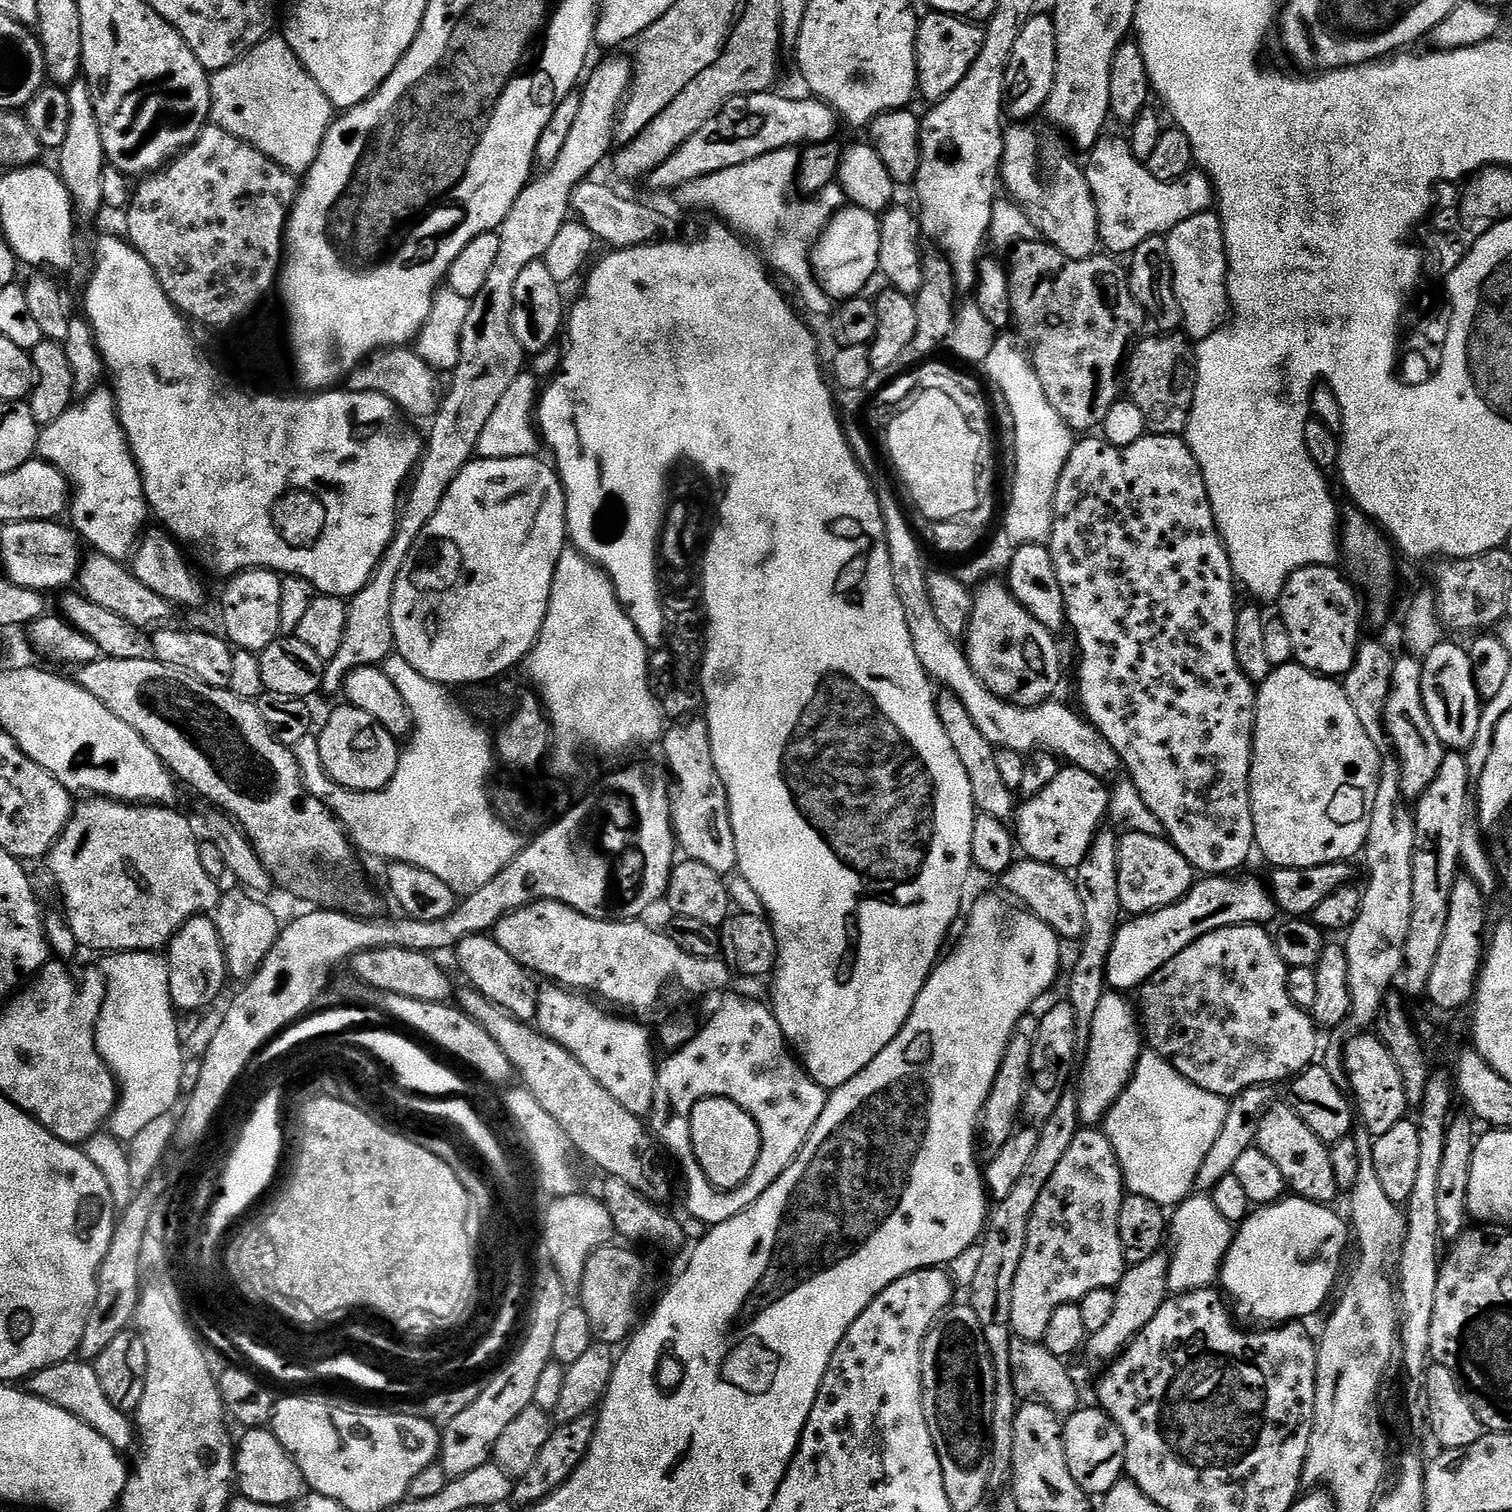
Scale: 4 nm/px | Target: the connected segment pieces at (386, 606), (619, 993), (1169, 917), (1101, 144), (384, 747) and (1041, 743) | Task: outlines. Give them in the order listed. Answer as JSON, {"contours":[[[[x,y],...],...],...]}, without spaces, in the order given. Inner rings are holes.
{"contours":[[[[608,60],[587,73],[582,84],[584,92],[579,93],[578,119],[566,138],[566,146],[562,146],[562,154],[558,154],[558,162],[554,162],[548,172],[537,175],[525,186],[522,194],[518,194],[510,214],[506,214],[500,223],[500,241],[494,267],[486,277],[484,289],[468,305],[466,326],[462,326],[458,366],[450,373],[452,385],[448,393],[443,393],[440,407],[431,417],[432,437],[427,437],[420,463],[407,485],[406,499],[398,509],[394,538],[366,586],[362,586],[362,590],[358,590],[347,601],[346,635],[342,638],[338,654],[334,654],[334,658],[324,665],[322,688],[325,693],[339,693],[343,689],[344,679],[351,672],[383,665],[393,655],[396,639],[392,629],[392,599],[398,574],[402,574],[402,566],[406,566],[406,558],[410,558],[414,542],[418,542],[422,530],[430,518],[434,518],[434,510],[442,506],[442,498],[446,498],[450,482],[454,482],[468,461],[476,456],[478,438],[482,438],[482,429],[486,427],[490,414],[494,414],[494,406],[498,406],[510,382],[514,382],[514,378],[518,378],[518,374],[526,368],[526,353],[518,338],[514,338],[512,325],[514,282],[518,282],[522,270],[526,270],[530,262],[544,259],[546,246],[550,246],[558,230],[569,223],[574,190],[595,173],[592,171],[604,159],[609,159],[613,151],[616,122],[628,89],[632,86],[633,71],[629,61],[627,64],[624,60]]],[[[539,900],[537,904],[514,910],[499,920],[494,929],[494,939],[498,946],[502,946],[502,950],[506,950],[506,954],[510,954],[510,958],[514,958],[514,962],[537,977],[545,976],[548,979],[545,981],[577,994],[591,994],[605,1005],[613,1004],[608,1006],[628,1014],[650,1011],[671,984],[677,984],[682,991],[692,996],[704,996],[707,992],[716,992],[726,987],[734,979],[733,970],[723,959],[707,960],[686,954],[686,950],[677,946],[667,931],[655,932],[650,925],[644,923],[595,920],[557,900]]],[[[1228,874],[1223,876],[1205,875],[1193,883],[1192,889],[1178,903],[1159,908],[1156,912],[1148,912],[1145,916],[1125,919],[1116,930],[1116,937],[1110,946],[1110,954],[1105,964],[1104,974],[1107,987],[1121,994],[1131,993],[1131,988],[1133,990],[1143,988],[1144,983],[1151,976],[1158,974],[1158,970],[1162,970],[1162,966],[1166,966],[1166,962],[1170,962],[1170,958],[1182,954],[1182,950],[1186,950],[1186,946],[1198,942],[1198,938],[1210,934],[1214,930],[1233,928],[1243,924],[1271,925],[1271,920],[1278,916],[1276,899],[1272,897],[1271,887],[1265,881],[1263,884],[1260,880],[1236,879],[1240,878],[1233,878]]],[[[1105,134],[1087,153],[1084,177],[1096,203],[1100,244],[1109,253],[1131,254],[1146,238],[1167,237],[1186,218],[1209,211],[1214,204],[1212,178],[1199,170],[1189,170],[1179,180],[1159,181],[1145,161],[1134,158],[1127,139]]],[[[347,702],[341,703],[341,705],[341,708],[336,708],[329,714],[324,729],[318,732],[322,766],[329,778],[350,790],[355,792],[380,792],[388,785],[390,778],[394,778],[394,770],[398,770],[402,751],[401,745],[396,745],[399,744],[397,737],[390,735],[377,720],[370,718],[370,714],[365,714],[364,711],[358,710],[353,704]]],[[[886,490],[880,492],[880,508],[886,526],[887,549],[890,550],[890,568],[898,600],[905,611],[906,626],[909,627],[914,652],[929,677],[952,692],[965,706],[970,718],[996,748],[1031,754],[1037,750],[1049,752],[1051,756],[1067,762],[1073,768],[1081,768],[1101,778],[1115,777],[1122,765],[1118,754],[1102,738],[1102,734],[1089,724],[1079,711],[1071,712],[1064,704],[1045,702],[1035,708],[1021,708],[989,691],[987,686],[974,674],[965,649],[943,630],[935,615],[929,596],[928,566],[925,566],[922,552],[906,522],[899,506]]]]}

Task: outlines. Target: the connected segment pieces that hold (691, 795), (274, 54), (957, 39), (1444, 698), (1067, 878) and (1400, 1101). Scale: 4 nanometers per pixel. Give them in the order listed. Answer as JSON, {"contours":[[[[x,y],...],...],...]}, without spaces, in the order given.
{"contours":[[[[684,718],[681,724],[669,723],[662,733],[662,745],[664,744],[664,760],[667,771],[670,773],[671,779],[674,781],[672,788],[672,829],[676,835],[676,842],[679,851],[683,853],[687,859],[694,862],[702,862],[702,866],[706,866],[710,870],[719,872],[721,874],[732,874],[737,871],[738,865],[736,862],[736,839],[734,838],[734,830],[730,822],[730,806],[728,805],[728,795],[726,794],[726,786],[722,782],[722,778],[718,774],[718,766],[714,766],[714,750],[710,746],[710,730],[708,729],[707,719],[700,718],[700,720],[688,720],[692,718]]],[[[273,34],[258,46],[254,46],[244,55],[243,60],[234,62],[222,70],[211,73],[212,115],[211,123],[215,127],[234,134],[245,140],[262,154],[266,154],[278,166],[282,166],[293,176],[303,177],[318,158],[318,150],[326,138],[328,128],[334,119],[331,102],[322,94],[318,82],[304,69],[294,50],[284,41],[283,35]]],[[[929,11],[927,15],[916,25],[916,83],[919,95],[935,102],[946,98],[970,74],[970,66],[974,66],[984,45],[984,28],[941,12]]],[[[1442,642],[1434,646],[1422,663],[1422,702],[1434,726],[1434,734],[1448,750],[1467,750],[1472,747],[1474,738],[1478,738],[1482,701],[1474,686],[1474,674],[1470,666],[1467,647]]],[[[1020,858],[999,877],[998,884],[1013,896],[1009,897],[1017,905],[1023,906],[1042,922],[1046,922],[1046,926],[1053,928],[1061,941],[1079,941],[1083,937],[1086,914],[1082,914],[1082,898],[1078,898],[1075,879],[1065,869],[1055,868],[1046,862]]],[[[1353,1036],[1356,1037],[1349,1044],[1343,1045],[1346,1084],[1358,1113],[1359,1123],[1360,1120],[1364,1123],[1361,1124],[1363,1131],[1375,1138],[1386,1134],[1386,1130],[1392,1129],[1393,1126],[1398,1126],[1398,1122],[1409,1115],[1410,1105],[1406,1098],[1406,1086],[1402,1086],[1402,1074],[1398,1074],[1398,1066],[1394,1066],[1394,1058],[1390,1058],[1390,1050],[1386,1050],[1379,1036]]]]}

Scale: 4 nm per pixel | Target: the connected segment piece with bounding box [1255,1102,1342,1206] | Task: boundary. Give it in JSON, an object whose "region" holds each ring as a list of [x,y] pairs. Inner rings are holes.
{"region":[[[1273,1103],[1266,1118],[1262,1118],[1258,1126],[1255,1147],[1260,1148],[1266,1158],[1271,1158],[1278,1165],[1278,1170],[1282,1170],[1282,1178],[1286,1178],[1289,1189],[1295,1195],[1325,1206],[1337,1203],[1336,1195],[1341,1195],[1342,1190],[1338,1182],[1334,1182],[1334,1165],[1330,1162],[1329,1145],[1321,1142],[1318,1134],[1314,1134],[1314,1130],[1310,1130],[1310,1126],[1298,1118],[1291,1103]]]}

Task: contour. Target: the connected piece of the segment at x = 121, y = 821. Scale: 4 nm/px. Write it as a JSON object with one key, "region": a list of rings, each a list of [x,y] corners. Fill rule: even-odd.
{"region":[[[93,796],[84,798],[75,805],[70,822],[62,830],[62,834],[56,839],[56,845],[46,857],[46,865],[52,871],[52,880],[56,883],[56,888],[60,891],[60,896],[64,899],[63,911],[70,930],[74,930],[74,938],[81,949],[89,948],[92,952],[99,954],[111,954],[114,952],[155,952],[167,949],[168,943],[182,930],[190,918],[215,913],[218,902],[222,895],[221,885],[210,874],[206,874],[206,869],[202,866],[200,857],[201,841],[198,839],[198,832],[192,829],[192,824],[177,809],[172,806],[141,806],[139,804],[129,804],[123,800],[109,800],[107,796]]]}

